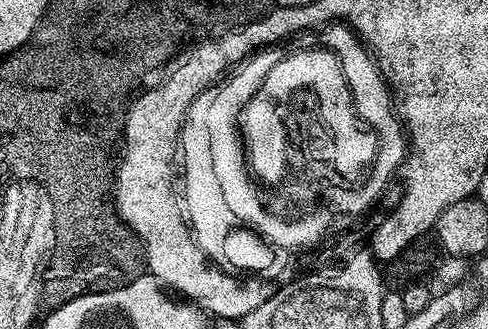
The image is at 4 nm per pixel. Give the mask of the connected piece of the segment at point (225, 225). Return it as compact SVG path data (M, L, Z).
M197 113L190 118L190 124L185 132L189 170L184 175L184 215L188 220L189 230L198 247L215 267L232 269L232 259L228 257L226 249L228 241L238 233L250 231L256 225L250 223L250 219L242 219L242 215L238 215L238 211L230 207L230 199L226 199L227 191L222 191L224 180L218 179L218 167L214 167L214 135L210 131L210 123L206 123L201 113Z

